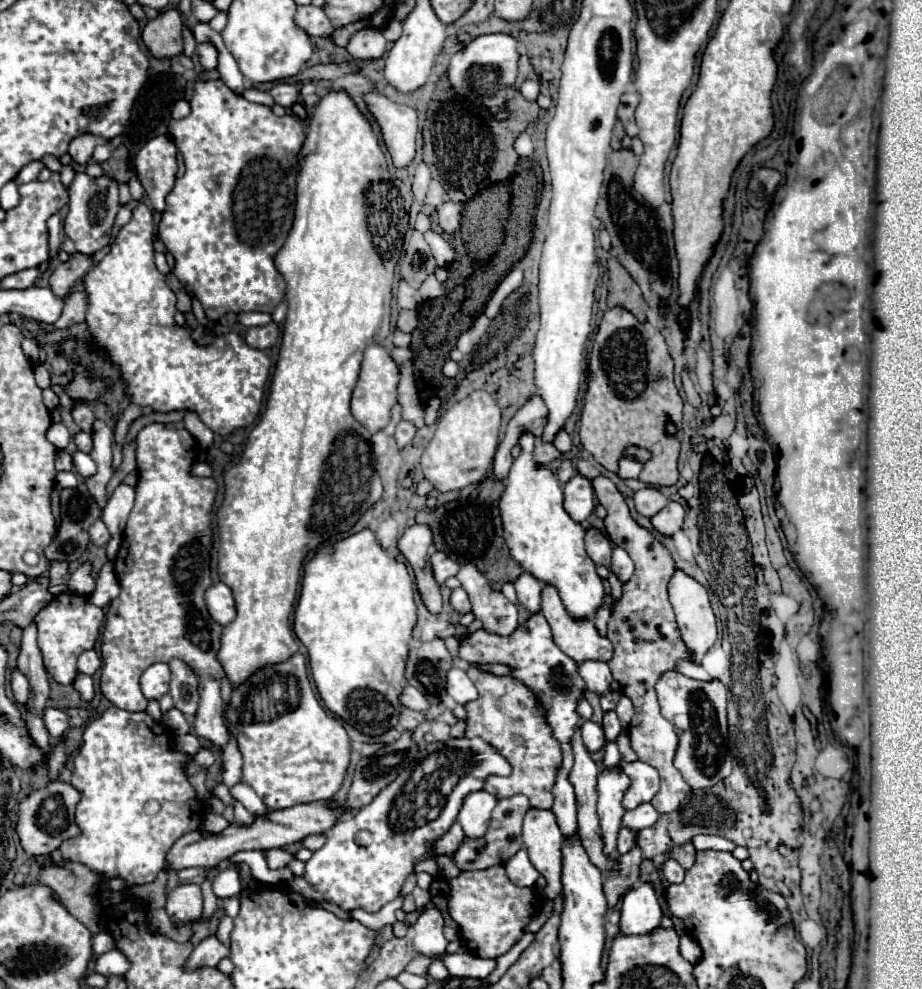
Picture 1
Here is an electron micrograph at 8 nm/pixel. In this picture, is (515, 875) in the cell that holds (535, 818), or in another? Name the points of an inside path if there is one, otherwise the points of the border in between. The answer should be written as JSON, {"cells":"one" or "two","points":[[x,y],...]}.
{"cells":"two","points":[[525,847],[528,850],[528,855],[530,861],[532,862],[532,865],[534,865],[534,867],[538,870],[540,876]]}

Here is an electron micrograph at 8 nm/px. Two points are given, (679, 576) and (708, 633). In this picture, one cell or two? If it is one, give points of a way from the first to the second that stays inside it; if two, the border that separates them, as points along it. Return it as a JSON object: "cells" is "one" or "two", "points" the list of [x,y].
{"cells":"one","points":[[692,605]]}

